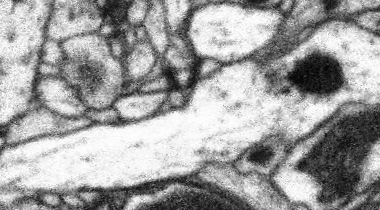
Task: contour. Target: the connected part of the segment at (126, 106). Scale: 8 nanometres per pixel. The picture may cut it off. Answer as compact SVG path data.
M171 91L138 92L122 95L115 109L122 121L137 121L154 115L154 112L162 108L162 104L169 101Z

